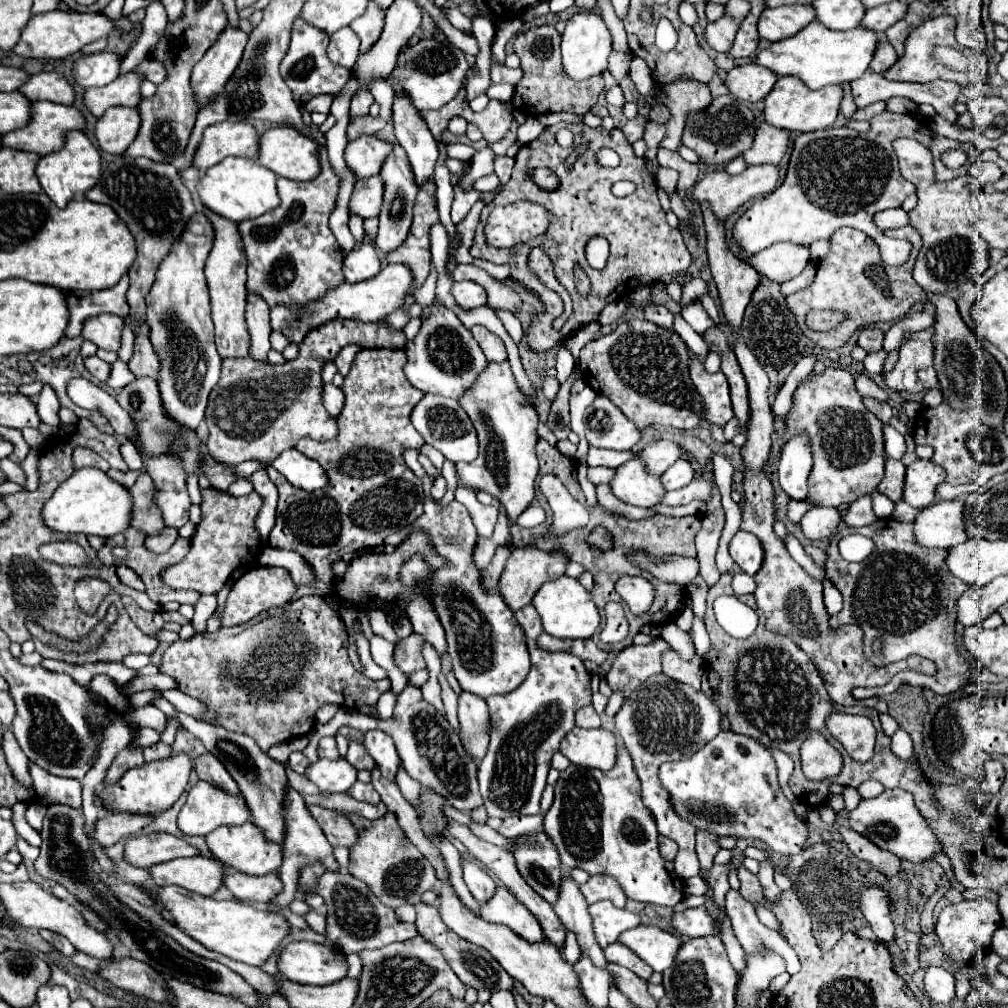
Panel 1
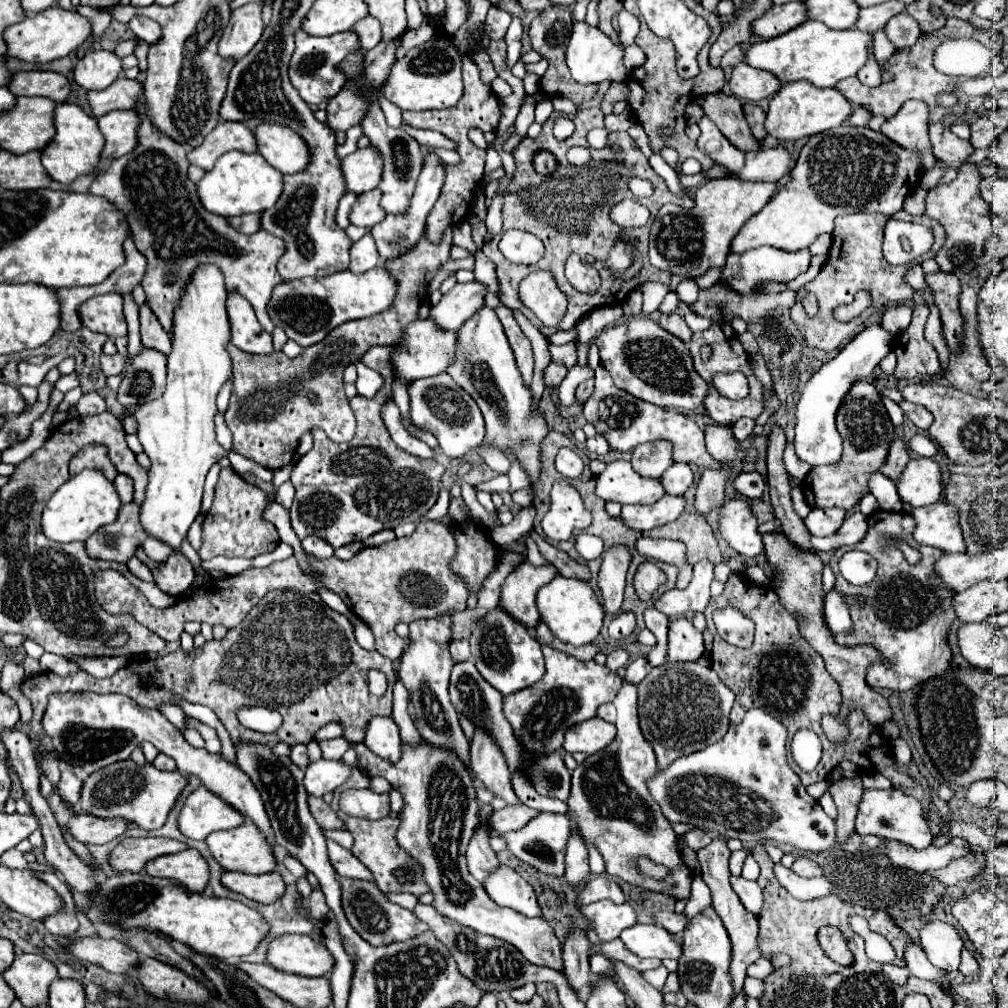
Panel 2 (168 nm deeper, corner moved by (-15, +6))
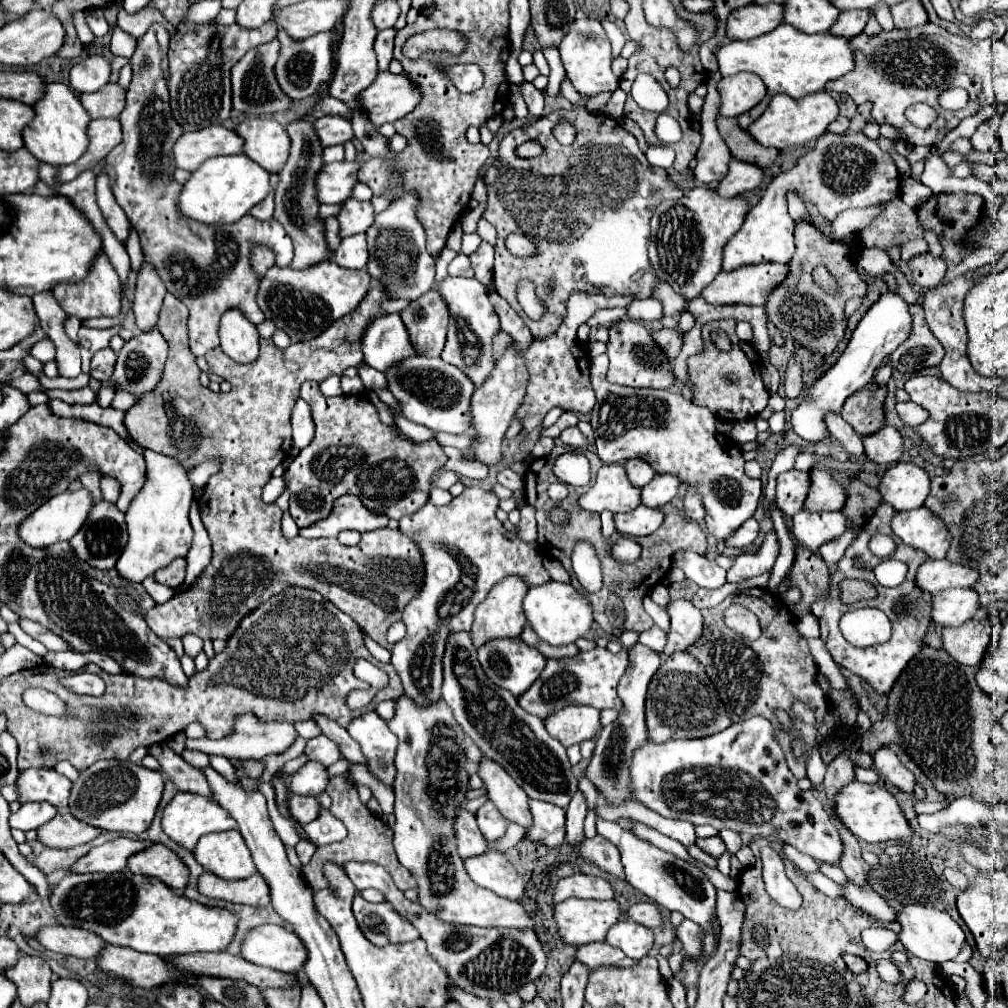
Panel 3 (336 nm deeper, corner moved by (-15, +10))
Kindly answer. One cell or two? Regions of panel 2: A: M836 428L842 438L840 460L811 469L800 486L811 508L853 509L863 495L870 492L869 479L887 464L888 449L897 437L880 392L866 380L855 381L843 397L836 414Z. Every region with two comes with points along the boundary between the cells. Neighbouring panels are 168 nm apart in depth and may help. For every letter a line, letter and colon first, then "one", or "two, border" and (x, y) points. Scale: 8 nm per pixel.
A: one

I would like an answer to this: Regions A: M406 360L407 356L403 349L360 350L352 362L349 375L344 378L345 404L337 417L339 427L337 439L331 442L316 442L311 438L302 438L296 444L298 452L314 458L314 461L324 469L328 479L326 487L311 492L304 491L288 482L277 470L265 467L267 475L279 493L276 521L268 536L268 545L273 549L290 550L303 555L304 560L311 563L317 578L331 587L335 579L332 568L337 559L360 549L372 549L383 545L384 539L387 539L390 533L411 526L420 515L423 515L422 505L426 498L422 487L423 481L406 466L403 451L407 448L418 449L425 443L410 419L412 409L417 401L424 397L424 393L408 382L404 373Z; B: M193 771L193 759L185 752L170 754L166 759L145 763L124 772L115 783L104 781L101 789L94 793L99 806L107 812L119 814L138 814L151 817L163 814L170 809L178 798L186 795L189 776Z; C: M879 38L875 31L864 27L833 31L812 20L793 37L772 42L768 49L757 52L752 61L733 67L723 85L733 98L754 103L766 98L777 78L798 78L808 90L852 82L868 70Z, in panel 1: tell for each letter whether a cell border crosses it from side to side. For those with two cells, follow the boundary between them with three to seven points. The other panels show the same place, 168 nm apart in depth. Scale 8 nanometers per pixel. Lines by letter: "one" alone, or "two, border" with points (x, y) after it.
A: one
B: one
C: two, border (753, 59), (761, 66), (768, 68), (777, 77)

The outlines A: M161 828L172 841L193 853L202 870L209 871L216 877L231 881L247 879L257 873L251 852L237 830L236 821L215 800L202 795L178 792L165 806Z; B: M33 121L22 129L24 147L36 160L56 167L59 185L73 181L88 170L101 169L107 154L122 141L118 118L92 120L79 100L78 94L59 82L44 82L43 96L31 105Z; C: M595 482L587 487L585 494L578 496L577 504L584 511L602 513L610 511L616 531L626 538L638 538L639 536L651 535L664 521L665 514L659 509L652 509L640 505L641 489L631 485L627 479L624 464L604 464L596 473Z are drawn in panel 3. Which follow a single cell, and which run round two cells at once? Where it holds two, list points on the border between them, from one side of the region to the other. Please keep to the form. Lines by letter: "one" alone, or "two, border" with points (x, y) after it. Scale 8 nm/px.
A: two, border (236, 829), (207, 833), (196, 843), (192, 851)
B: two, border (92, 120), (87, 126), (88, 142), (85, 151), (77, 160), (56, 168)
C: two, border (640, 505), (627, 512), (615, 512), (613, 514)

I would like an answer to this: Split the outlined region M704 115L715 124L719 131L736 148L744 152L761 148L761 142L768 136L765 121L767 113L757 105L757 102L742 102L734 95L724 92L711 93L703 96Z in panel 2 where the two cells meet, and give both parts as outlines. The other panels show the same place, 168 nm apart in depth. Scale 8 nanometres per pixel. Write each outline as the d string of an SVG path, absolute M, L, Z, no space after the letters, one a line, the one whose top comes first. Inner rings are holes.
M724 92L703 96L704 115L715 124L719 131L736 148L744 152L761 148L760 142L753 138L751 128L745 120L742 100Z
M742 102L742 109L753 138L761 143L768 136L765 127L767 113L757 105L757 102Z

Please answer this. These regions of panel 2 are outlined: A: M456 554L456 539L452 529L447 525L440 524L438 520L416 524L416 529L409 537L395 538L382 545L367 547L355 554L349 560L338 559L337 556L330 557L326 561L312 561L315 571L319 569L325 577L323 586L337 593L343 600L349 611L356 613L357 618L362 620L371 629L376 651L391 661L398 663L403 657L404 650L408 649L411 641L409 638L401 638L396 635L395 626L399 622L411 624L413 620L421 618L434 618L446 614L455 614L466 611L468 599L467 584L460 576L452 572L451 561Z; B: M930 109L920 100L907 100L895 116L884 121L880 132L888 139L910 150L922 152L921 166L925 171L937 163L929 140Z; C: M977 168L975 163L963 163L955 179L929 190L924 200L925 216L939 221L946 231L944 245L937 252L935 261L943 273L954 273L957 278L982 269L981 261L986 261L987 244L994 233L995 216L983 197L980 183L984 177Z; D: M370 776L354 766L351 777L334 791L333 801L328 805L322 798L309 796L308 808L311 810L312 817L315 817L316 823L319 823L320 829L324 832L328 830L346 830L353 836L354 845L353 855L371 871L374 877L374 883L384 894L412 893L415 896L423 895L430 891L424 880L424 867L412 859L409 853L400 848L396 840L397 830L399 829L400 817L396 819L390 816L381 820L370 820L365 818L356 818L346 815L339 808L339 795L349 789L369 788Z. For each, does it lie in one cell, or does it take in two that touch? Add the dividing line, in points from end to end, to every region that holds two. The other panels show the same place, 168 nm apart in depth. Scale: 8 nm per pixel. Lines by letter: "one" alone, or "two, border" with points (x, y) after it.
A: one
B: one
C: one
D: two, border (330, 805), (332, 810), (343, 821), (346, 829)

